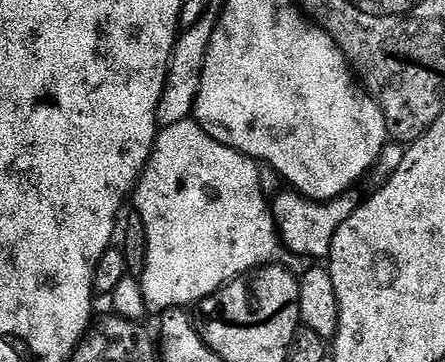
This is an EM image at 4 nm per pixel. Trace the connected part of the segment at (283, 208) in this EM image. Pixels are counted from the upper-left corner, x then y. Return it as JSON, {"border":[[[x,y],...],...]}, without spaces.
{"border":[[[350,189],[334,199],[320,201],[309,199],[300,191],[284,190],[276,198],[273,197],[270,204],[270,211],[273,214],[273,220],[277,223],[282,246],[295,255],[313,259],[311,261],[328,258],[334,233],[360,206],[361,196],[359,197],[357,190]]]}

